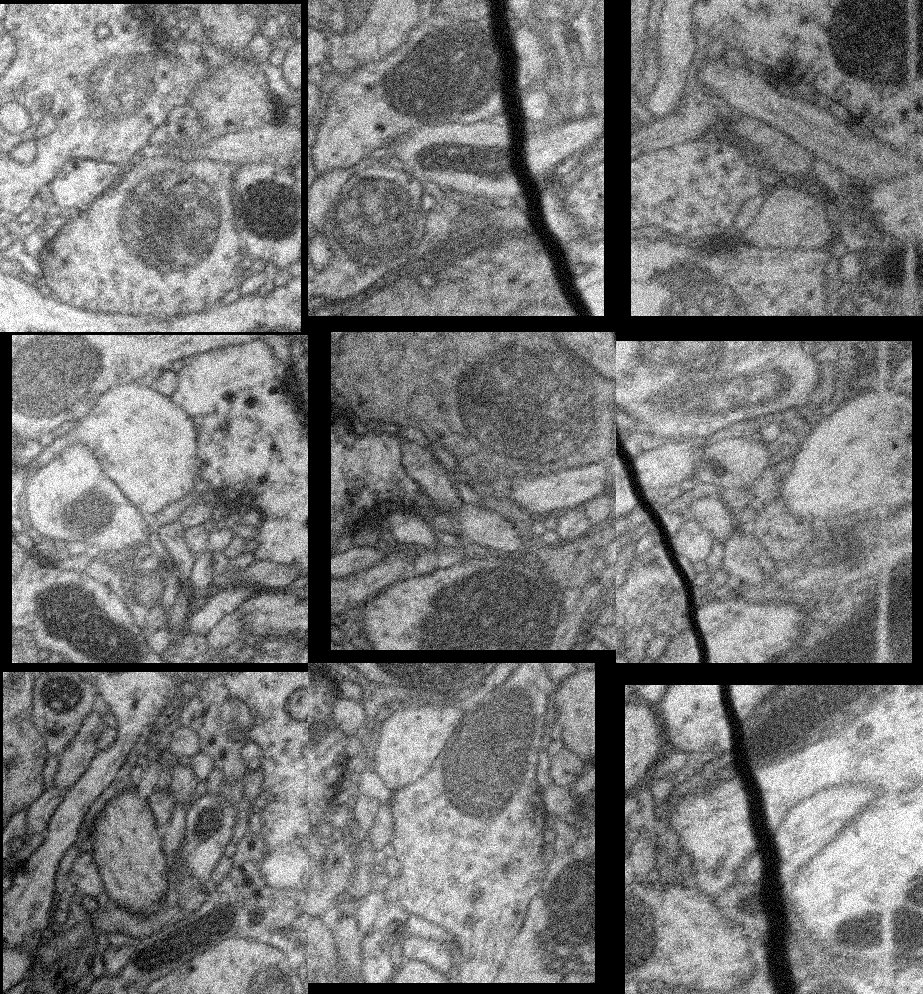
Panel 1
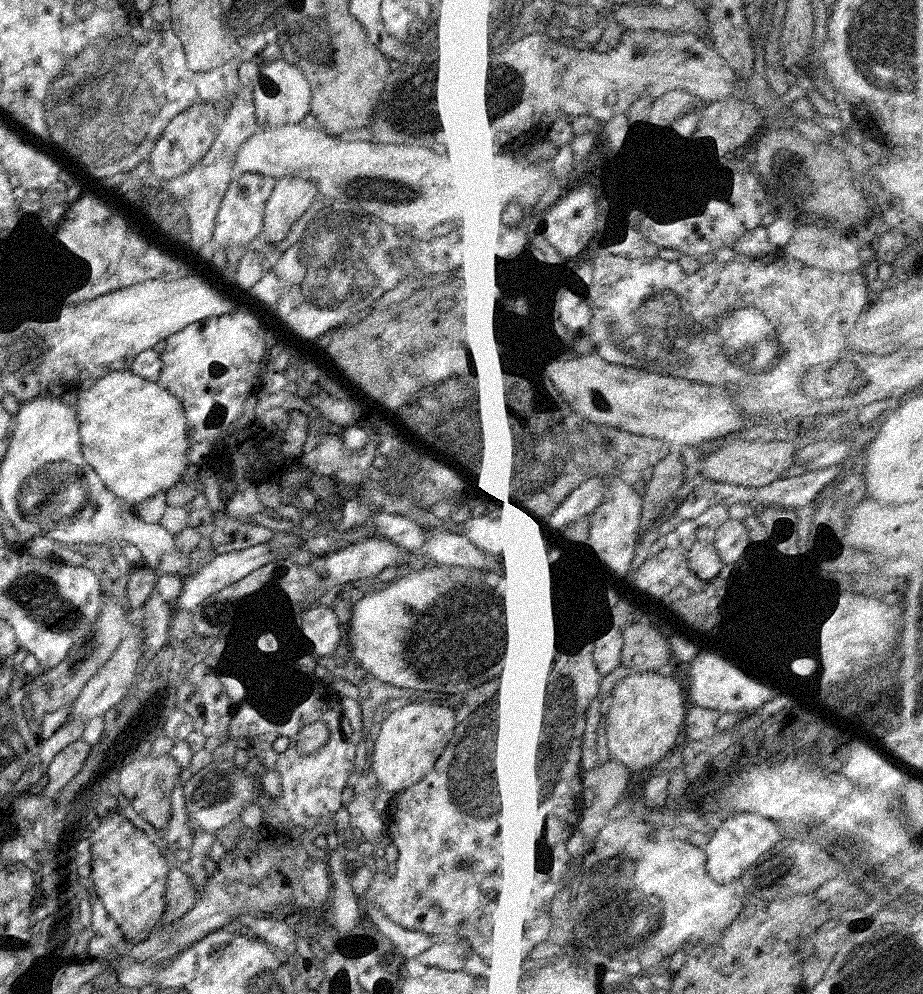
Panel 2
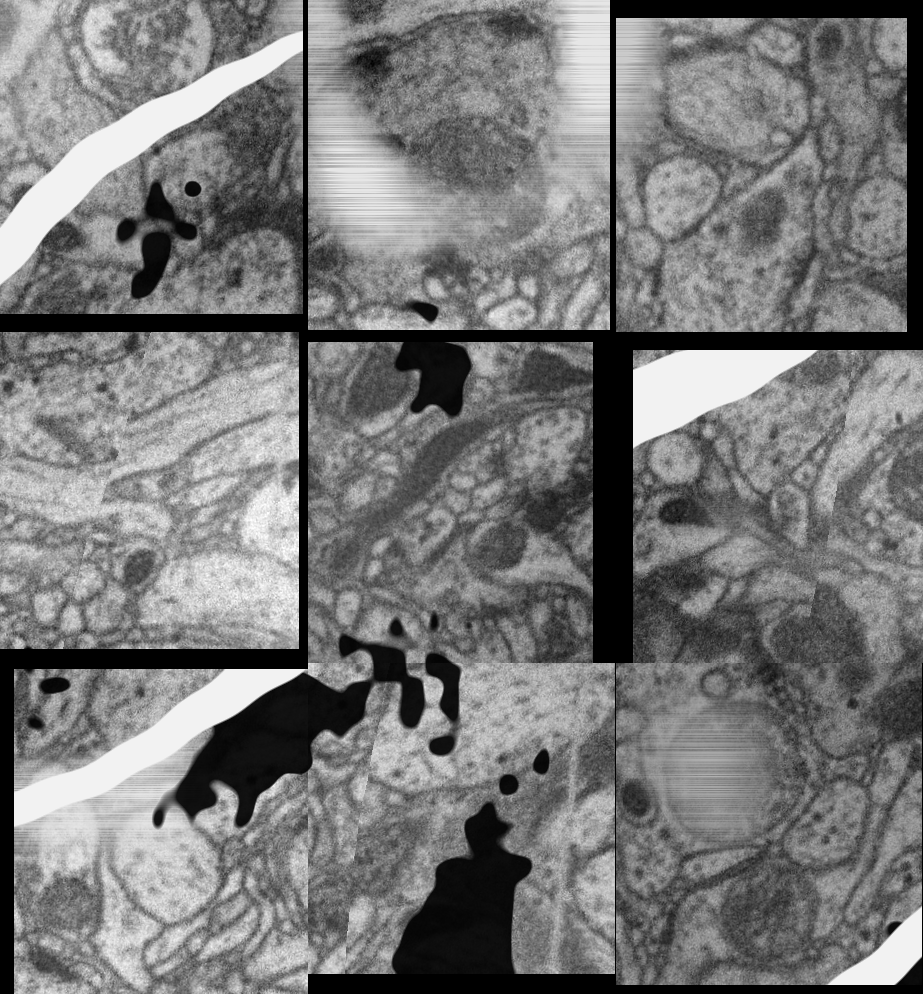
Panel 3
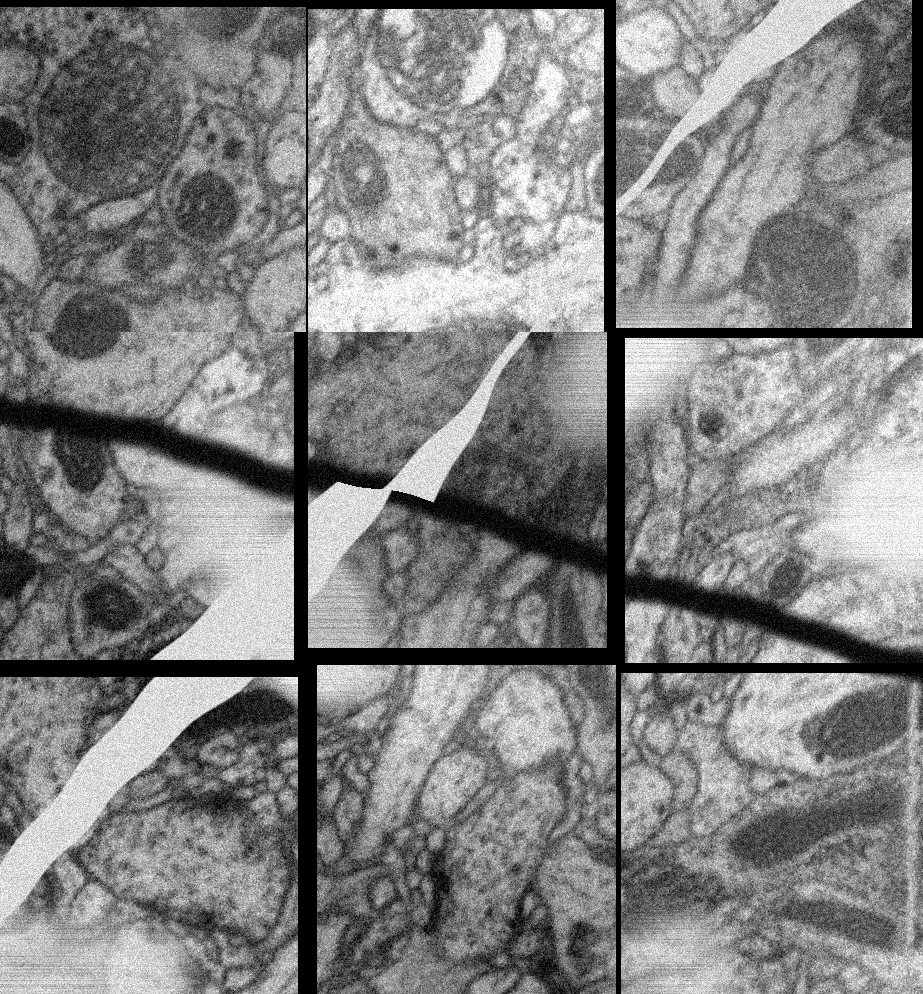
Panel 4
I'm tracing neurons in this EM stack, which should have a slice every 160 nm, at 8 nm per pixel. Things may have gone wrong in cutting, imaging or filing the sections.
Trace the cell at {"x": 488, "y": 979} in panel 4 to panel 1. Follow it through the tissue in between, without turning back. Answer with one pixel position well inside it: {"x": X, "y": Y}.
{"x": 434, "y": 952}

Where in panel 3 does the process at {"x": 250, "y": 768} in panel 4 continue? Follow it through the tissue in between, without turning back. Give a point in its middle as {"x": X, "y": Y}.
{"x": 487, "y": 495}

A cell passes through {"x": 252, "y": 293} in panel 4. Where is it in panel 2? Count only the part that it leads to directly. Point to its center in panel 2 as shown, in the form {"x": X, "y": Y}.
{"x": 289, "y": 199}

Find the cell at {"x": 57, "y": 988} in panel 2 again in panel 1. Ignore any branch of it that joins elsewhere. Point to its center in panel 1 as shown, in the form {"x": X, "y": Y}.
{"x": 242, "y": 906}

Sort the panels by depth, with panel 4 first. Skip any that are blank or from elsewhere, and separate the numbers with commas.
4, 3, 2, 1

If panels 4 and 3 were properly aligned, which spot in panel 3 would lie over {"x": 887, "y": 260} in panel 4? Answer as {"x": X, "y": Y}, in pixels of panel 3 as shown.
{"x": 908, "y": 624}

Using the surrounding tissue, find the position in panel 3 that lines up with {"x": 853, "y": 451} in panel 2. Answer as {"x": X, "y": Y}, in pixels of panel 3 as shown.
{"x": 195, "y": 515}

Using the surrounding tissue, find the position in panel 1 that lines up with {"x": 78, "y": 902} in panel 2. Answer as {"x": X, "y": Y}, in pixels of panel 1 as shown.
{"x": 90, "y": 914}

